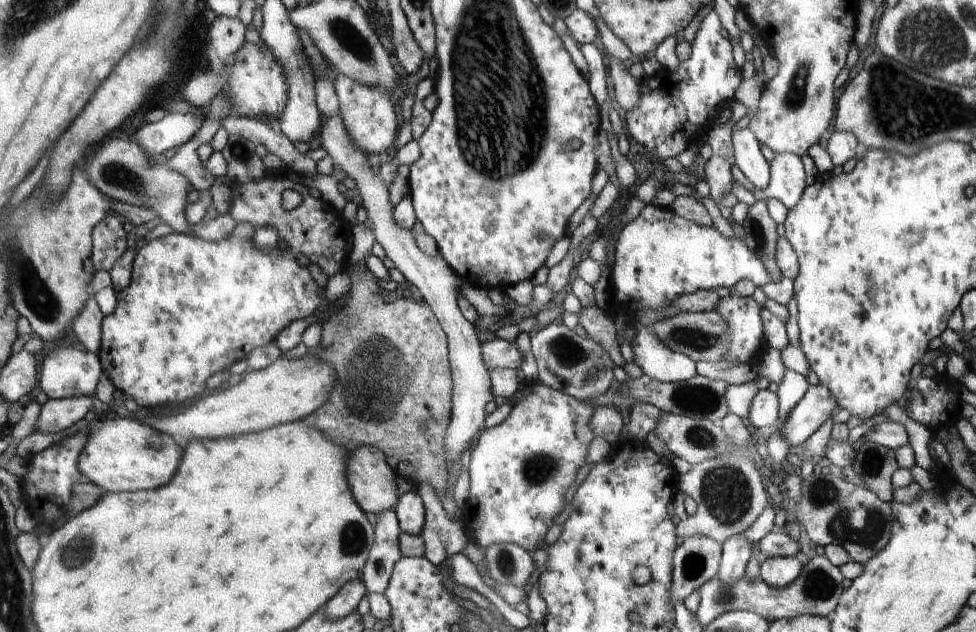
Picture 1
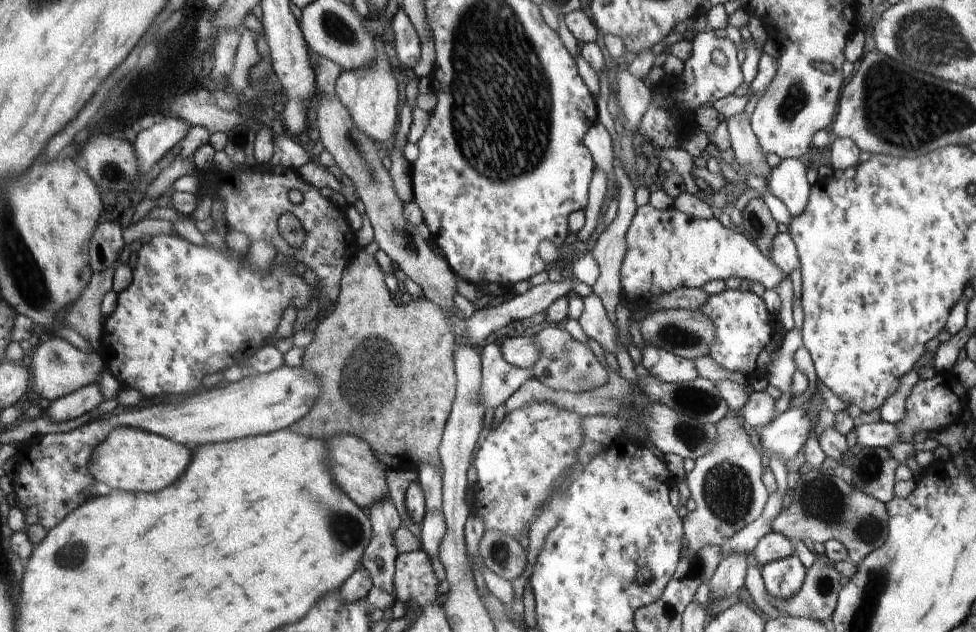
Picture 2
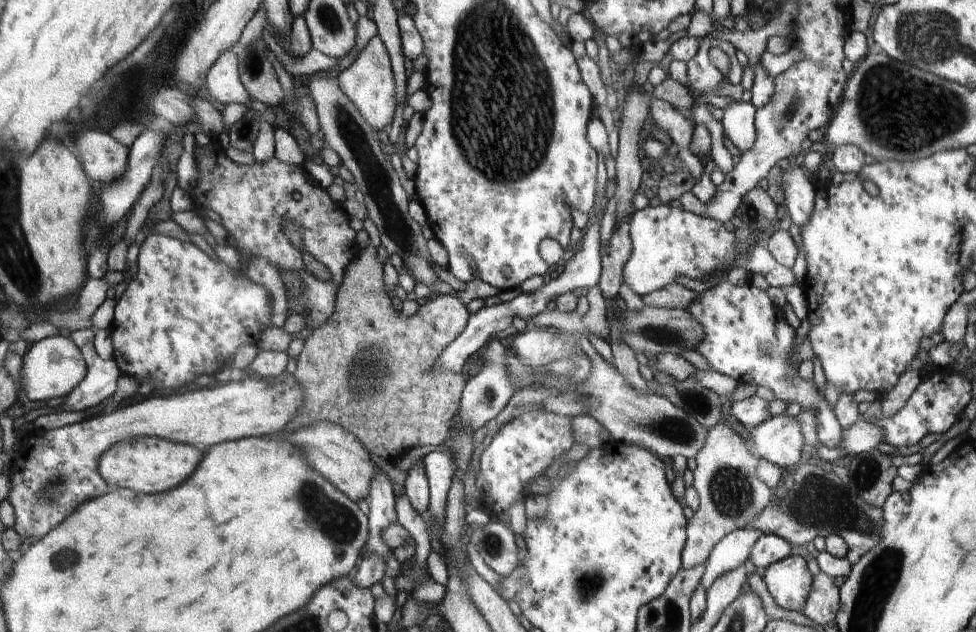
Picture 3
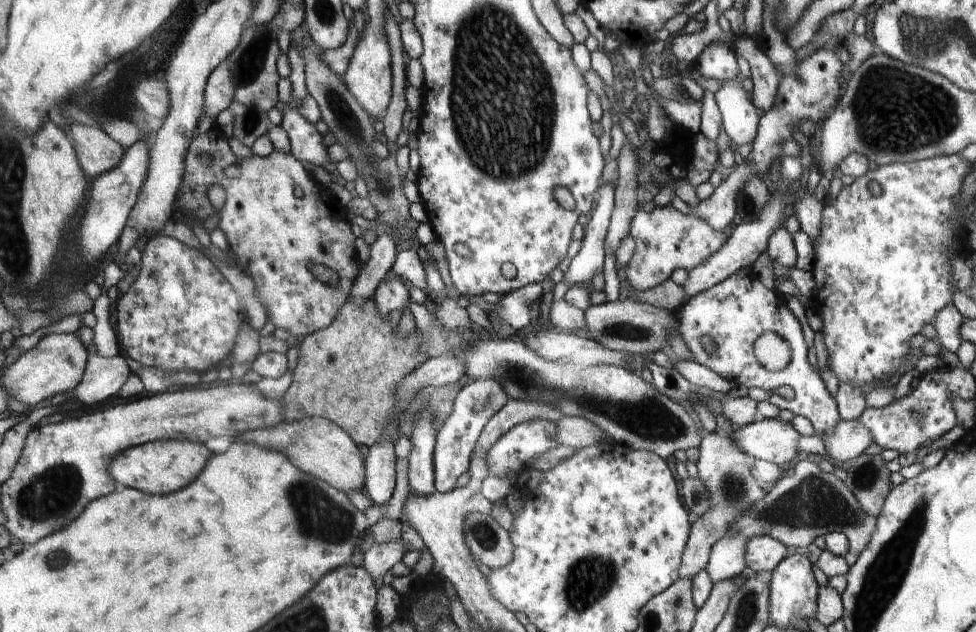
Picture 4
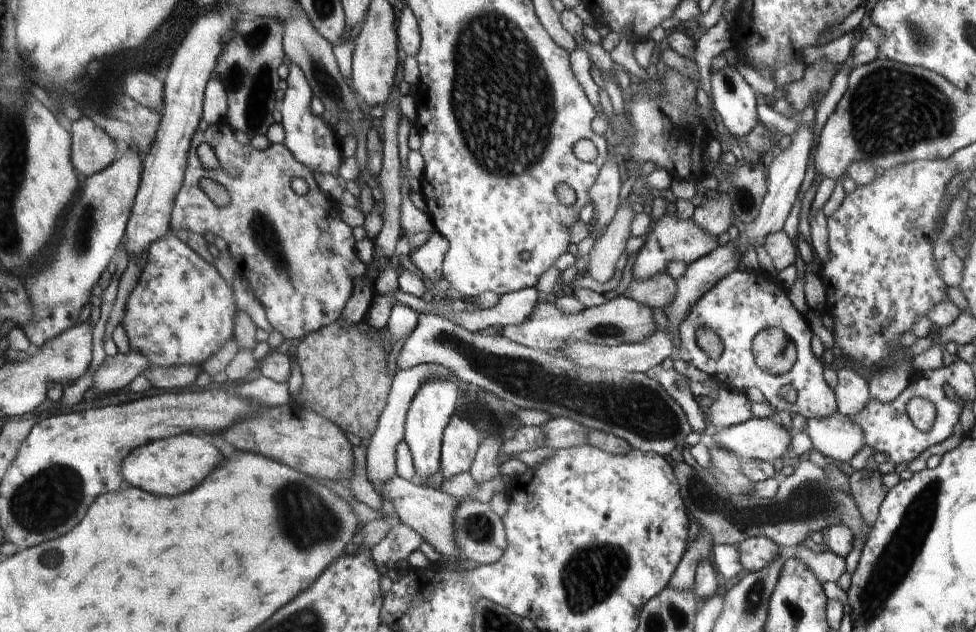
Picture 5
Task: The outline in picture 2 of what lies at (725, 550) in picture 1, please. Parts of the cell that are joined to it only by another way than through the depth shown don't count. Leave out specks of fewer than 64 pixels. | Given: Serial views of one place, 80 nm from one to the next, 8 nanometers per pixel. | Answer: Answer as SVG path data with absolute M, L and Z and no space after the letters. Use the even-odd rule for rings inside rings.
M731 552L720 559L708 582L710 597L721 597L743 591L748 568L748 554Z

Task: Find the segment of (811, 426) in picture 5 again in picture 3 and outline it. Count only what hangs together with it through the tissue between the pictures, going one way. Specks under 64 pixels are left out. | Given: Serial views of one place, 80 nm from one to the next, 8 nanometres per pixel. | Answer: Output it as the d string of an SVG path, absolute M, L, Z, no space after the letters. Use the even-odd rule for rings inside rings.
M860 420L843 430L842 442L836 448L844 450L848 457L853 457L878 446L882 442L882 436L884 434L878 430L878 426Z

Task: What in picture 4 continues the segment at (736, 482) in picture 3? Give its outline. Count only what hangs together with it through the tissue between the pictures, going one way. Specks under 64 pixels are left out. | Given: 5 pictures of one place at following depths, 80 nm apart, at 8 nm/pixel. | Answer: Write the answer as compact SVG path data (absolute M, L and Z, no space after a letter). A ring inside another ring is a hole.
M716 431L706 434L700 447L700 458L696 466L698 476L702 482L706 482L706 488L710 490L710 512L704 518L696 518L693 532L690 534L689 546L682 558L680 567L680 580L693 578L700 570L706 568L709 562L709 555L714 544L726 535L728 526L742 516L748 508L752 508L758 500L762 500L766 493L750 472L753 459L747 456L730 440L728 436L720 436Z

